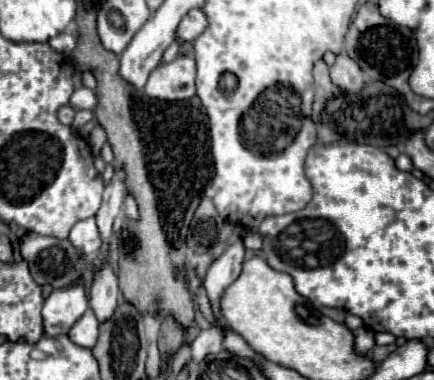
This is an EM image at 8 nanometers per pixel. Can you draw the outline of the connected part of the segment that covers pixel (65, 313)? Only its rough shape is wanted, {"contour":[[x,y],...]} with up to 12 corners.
{"contour":[[83,282],[53,290],[43,304],[43,334],[69,334],[87,310]]}

